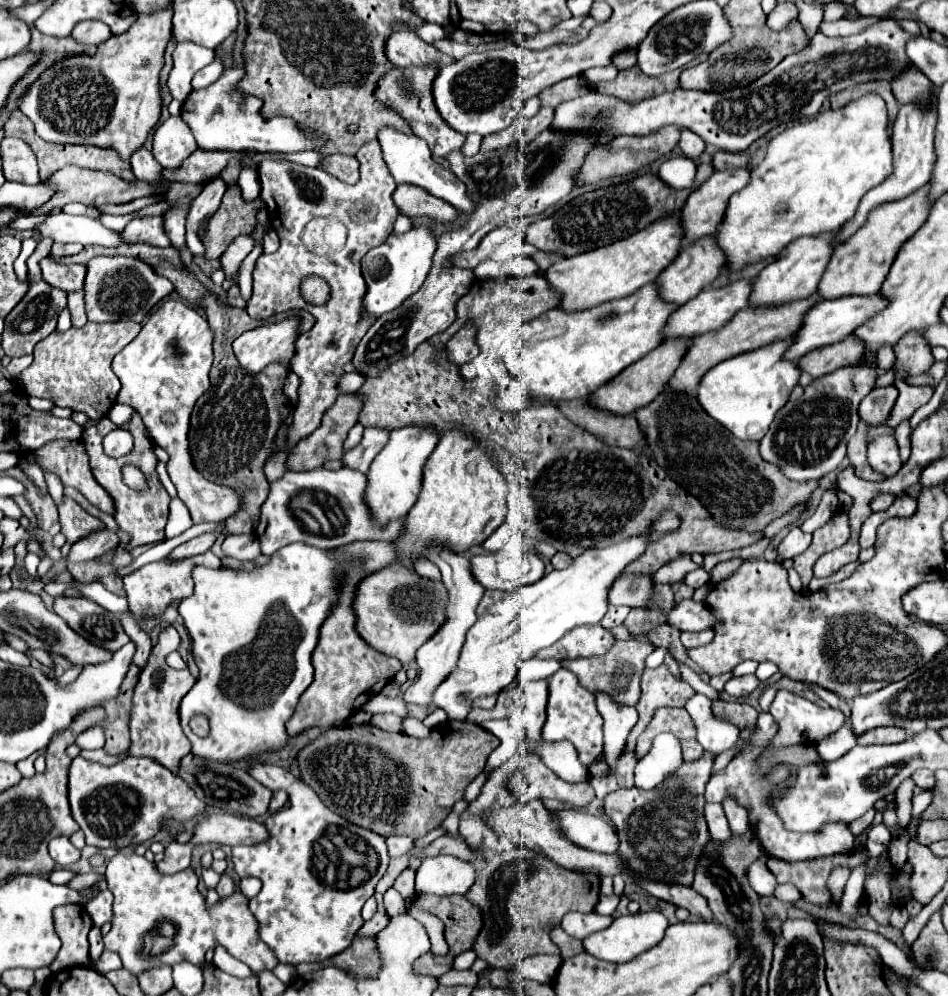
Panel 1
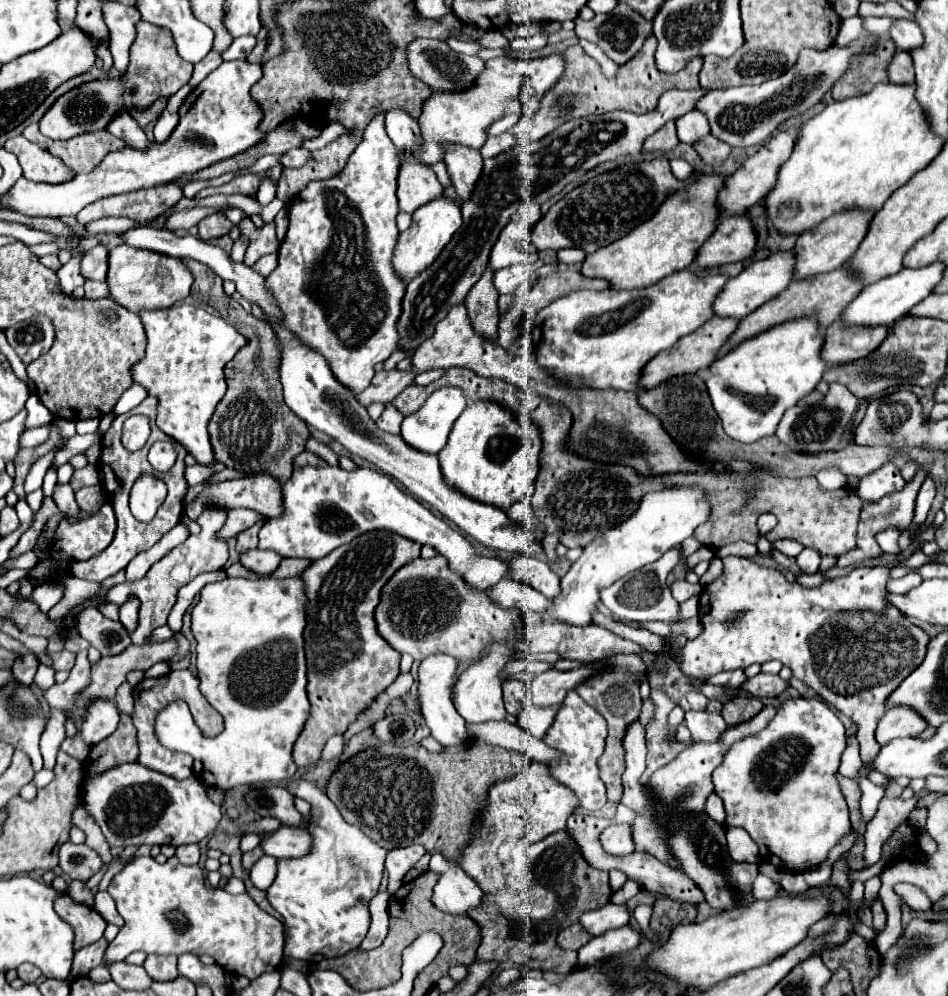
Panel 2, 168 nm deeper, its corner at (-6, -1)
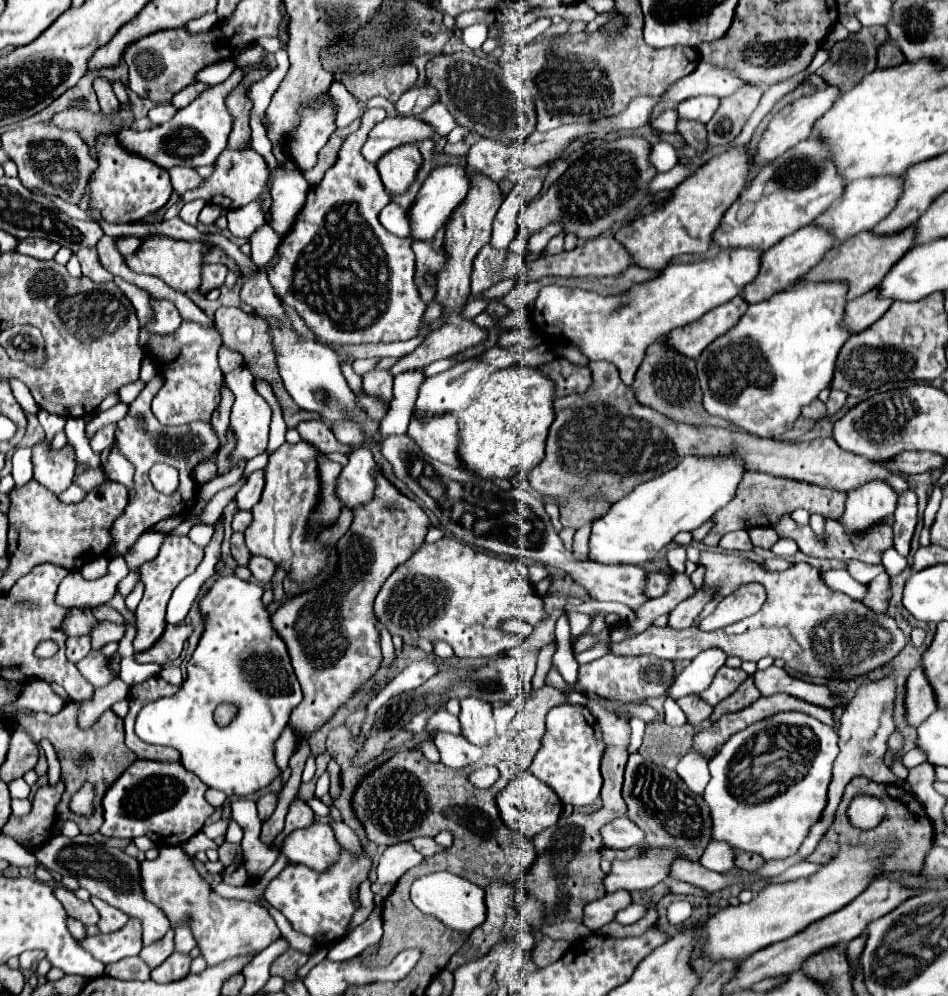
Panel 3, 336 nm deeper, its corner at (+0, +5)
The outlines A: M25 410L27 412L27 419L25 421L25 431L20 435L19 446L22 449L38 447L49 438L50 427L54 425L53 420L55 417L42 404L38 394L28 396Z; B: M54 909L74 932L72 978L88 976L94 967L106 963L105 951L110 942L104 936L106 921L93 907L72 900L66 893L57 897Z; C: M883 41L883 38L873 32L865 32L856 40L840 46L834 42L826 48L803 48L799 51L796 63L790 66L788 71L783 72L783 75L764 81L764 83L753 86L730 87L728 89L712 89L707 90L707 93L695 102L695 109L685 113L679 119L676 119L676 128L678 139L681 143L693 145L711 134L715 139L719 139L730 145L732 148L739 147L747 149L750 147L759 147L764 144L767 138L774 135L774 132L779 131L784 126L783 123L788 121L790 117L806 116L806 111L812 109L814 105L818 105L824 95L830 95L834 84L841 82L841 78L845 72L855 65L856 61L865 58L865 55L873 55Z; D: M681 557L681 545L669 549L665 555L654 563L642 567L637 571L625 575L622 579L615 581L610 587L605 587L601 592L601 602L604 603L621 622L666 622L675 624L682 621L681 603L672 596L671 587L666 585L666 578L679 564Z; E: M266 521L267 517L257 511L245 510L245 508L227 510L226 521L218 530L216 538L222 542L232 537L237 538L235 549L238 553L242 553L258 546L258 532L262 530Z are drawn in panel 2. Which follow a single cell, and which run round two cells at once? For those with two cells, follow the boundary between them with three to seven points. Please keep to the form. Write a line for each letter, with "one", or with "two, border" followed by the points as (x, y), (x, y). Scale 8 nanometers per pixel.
A: two, border (52, 421), (49, 420), (43, 424), (25, 429)
B: two, border (103, 934), (97, 941), (75, 951)
C: two, border (695, 109), (699, 110), (706, 117), (711, 133)
D: one
E: two, border (263, 516), (251, 526), (242, 530), (237, 537)

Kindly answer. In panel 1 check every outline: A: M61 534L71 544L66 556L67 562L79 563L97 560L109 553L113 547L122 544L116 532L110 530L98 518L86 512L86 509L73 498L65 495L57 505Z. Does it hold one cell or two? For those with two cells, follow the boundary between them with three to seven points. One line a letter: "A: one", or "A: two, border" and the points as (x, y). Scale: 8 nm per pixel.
A: two, border (104, 525), (100, 529), (90, 532), (72, 543)

